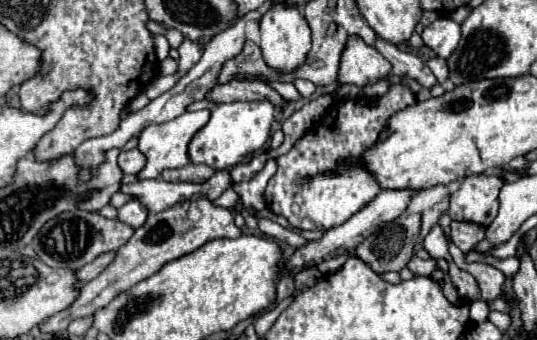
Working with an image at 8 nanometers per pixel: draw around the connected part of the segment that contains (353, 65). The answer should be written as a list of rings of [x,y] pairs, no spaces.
[[[351,35],[341,53],[337,83],[339,85],[369,85],[377,83],[391,73],[391,63],[373,47],[367,45],[361,37]]]

